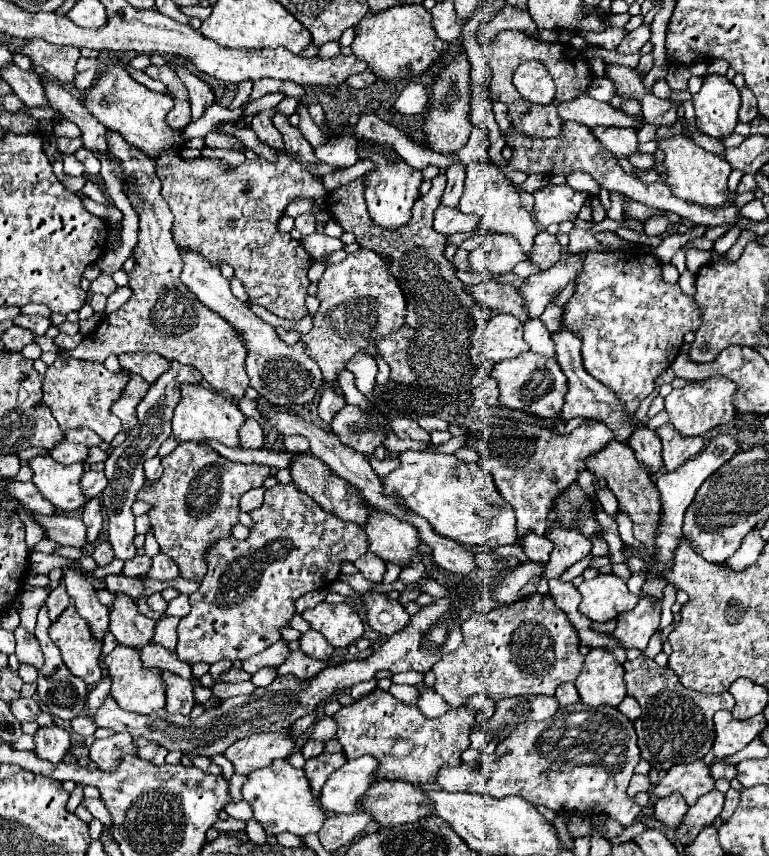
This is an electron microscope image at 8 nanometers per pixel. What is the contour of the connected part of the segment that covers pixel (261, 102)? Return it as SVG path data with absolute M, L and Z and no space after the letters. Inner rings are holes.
M270 93L270 95L260 97L258 101L252 101L250 107L248 107L248 115L254 115L256 111L268 111L268 109L272 109L282 97L284 97L282 93Z

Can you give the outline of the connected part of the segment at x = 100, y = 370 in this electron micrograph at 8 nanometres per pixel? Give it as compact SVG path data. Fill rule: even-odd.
M58 355L56 361L48 367L44 377L44 401L52 409L54 419L58 421L62 431L70 429L92 429L106 443L110 443L120 431L120 419L110 413L112 403L120 397L124 385L128 381L128 373L110 373L102 363L78 361L70 355ZM94 405L94 407L88 407Z

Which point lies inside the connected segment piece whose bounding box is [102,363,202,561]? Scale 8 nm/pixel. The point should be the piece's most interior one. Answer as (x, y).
(125, 467)

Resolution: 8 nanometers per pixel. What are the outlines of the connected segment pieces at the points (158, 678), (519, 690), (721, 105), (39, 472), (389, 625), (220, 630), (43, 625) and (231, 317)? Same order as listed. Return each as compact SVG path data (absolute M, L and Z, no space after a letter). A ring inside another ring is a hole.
M118 647L104 659L108 673L112 677L110 695L118 701L118 705L126 711L150 715L158 709L166 707L166 689L162 683L162 671L146 671L142 667L142 659L138 659L138 647Z
M548 593L522 597L490 613L474 613L462 623L462 637L462 645L432 667L436 673L434 689L452 709L460 707L474 693L488 695L494 703L526 693L554 695L560 683L576 681L584 663L584 657L578 653L580 639L574 627Z
M706 75L698 93L673 91L670 100L677 105L692 101L698 129L710 137L722 139L730 135L738 123L740 93L724 75Z
M36 457L30 461L34 471L34 485L40 489L44 499L48 499L60 511L76 511L86 503L86 497L80 487L82 463L64 467L54 463L50 457Z
M366 591L360 595L362 595L368 623L378 633L390 637L392 633L408 625L410 615L396 599L388 599L386 593L378 593L378 591Z
M294 483L276 485L266 491L264 505L250 513L254 527L246 541L222 539L208 551L208 573L200 581L200 589L190 595L190 613L180 619L178 625L178 657L186 663L216 663L220 659L244 661L268 645L282 639L282 629L290 627L290 619L296 615L294 601L338 579L342 561L356 561L368 551L368 539L362 527L336 519L326 513L304 491L298 491Z
M46 605L40 607L38 611L38 623L36 623L36 639L40 641L40 647L44 651L44 667L38 671L38 697L40 697L40 703L46 705L46 709L54 715L54 717L60 717L60 719L72 719L76 717L84 705L86 705L86 695L88 695L88 687L82 679L78 679L76 675L72 675L68 671L68 667L64 665L62 657L60 657L60 651L58 647L52 643L50 635L48 635L48 627L50 627L50 617L48 617L48 611L46 611Z
M180 249L182 255L182 283L196 295L196 299L224 317L228 323L232 323L242 339L246 341L248 347L248 357L246 357L246 373L250 377L250 387L254 387L262 399L278 405L278 407L292 407L292 405L306 405L314 399L316 391L322 387L322 371L314 365L310 355L306 355L306 345L298 341L296 345L286 345L276 329L262 321L256 313L252 313L242 301L238 301L230 293L230 283L228 279L222 277L220 269L212 265L206 257L198 255L198 251L190 249Z

